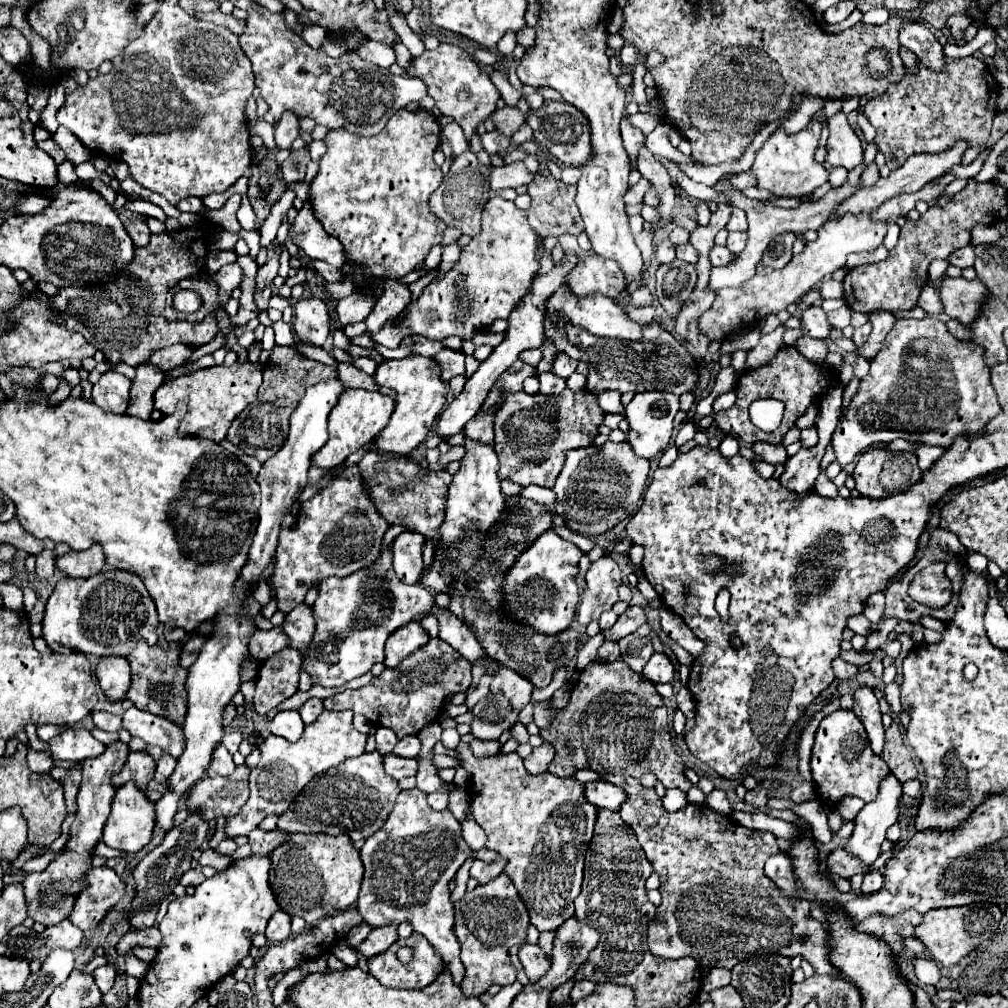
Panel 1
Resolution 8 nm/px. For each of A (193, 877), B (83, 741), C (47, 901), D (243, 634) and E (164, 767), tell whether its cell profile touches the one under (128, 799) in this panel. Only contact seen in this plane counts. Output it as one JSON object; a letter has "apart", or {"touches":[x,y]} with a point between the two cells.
{"A":"apart","B":"apart","C":{"touches":[108,813]},"D":{"touches":[155,813]},"E":"apart"}

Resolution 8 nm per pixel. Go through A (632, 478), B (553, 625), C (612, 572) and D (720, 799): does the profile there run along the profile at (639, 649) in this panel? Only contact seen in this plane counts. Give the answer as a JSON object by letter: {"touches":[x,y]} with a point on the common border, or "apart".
{"A":"apart","B":"apart","C":"apart","D":"apart"}

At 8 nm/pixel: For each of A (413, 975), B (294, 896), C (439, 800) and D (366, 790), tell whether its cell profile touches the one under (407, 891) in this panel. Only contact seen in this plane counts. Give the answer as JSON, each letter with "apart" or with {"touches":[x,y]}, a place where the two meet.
{"A":{"touches":[433,946]},"B":{"touches":[362,877]},"C":{"touches":[433,808]},"D":{"touches":[386,818]}}

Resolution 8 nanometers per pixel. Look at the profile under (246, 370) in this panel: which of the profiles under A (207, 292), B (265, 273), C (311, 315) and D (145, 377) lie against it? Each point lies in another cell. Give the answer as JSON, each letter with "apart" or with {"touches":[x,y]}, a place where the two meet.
{"A":"apart","B":"apart","C":"apart","D":{"touches":[154,394]}}

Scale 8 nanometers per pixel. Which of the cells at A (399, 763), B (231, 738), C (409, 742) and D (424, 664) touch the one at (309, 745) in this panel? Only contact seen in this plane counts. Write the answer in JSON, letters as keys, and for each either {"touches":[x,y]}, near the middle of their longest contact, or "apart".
{"A":"apart","B":"apart","C":"apart","D":{"touches":[340,710]}}

